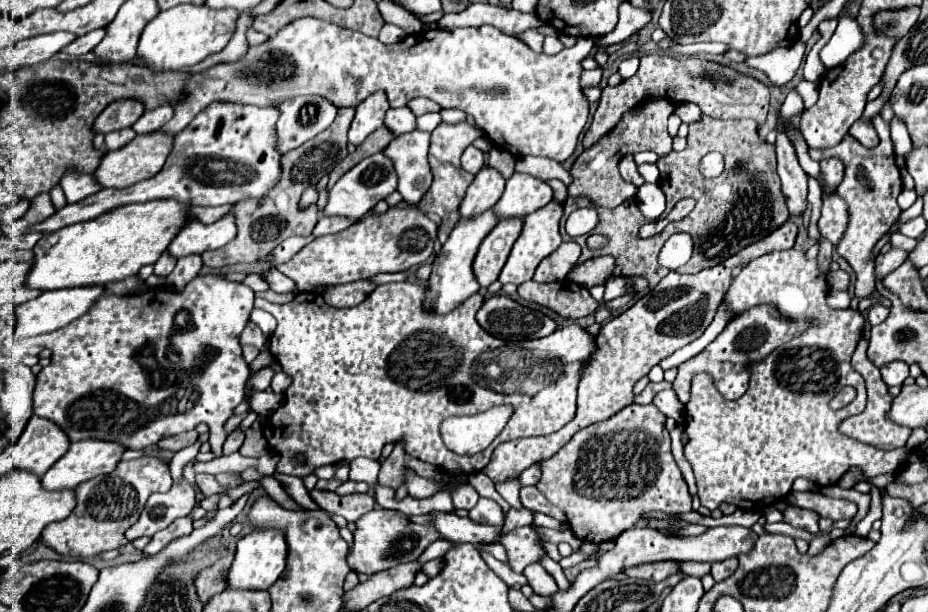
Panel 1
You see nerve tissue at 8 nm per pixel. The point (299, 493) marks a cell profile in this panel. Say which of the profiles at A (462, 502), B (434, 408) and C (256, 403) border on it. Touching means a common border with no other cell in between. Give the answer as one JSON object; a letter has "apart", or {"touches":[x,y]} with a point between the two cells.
{"A":"apart","B":{"touches":[289,475]},"C":"apart"}

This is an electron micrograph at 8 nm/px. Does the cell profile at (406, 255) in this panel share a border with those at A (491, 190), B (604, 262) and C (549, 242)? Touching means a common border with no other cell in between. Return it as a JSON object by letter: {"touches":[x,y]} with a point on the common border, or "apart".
{"A":"apart","B":"apart","C":"apart"}

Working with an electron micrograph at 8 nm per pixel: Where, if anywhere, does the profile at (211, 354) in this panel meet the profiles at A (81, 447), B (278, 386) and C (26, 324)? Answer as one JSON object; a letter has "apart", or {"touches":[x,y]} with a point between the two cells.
{"A":{"touches":[101,439]},"B":"apart","C":{"touches":[69,322]}}

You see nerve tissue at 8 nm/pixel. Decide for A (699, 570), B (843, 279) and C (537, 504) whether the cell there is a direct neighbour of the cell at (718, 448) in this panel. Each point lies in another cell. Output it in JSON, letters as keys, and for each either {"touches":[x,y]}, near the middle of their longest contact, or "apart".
{"A":"apart","B":{"touches":[827,284]},"C":"apart"}

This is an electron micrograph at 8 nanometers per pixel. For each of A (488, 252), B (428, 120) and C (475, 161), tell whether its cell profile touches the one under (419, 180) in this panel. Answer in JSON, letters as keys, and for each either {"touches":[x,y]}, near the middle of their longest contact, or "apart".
{"A":"apart","B":{"touches":[423,130]},"C":"apart"}

